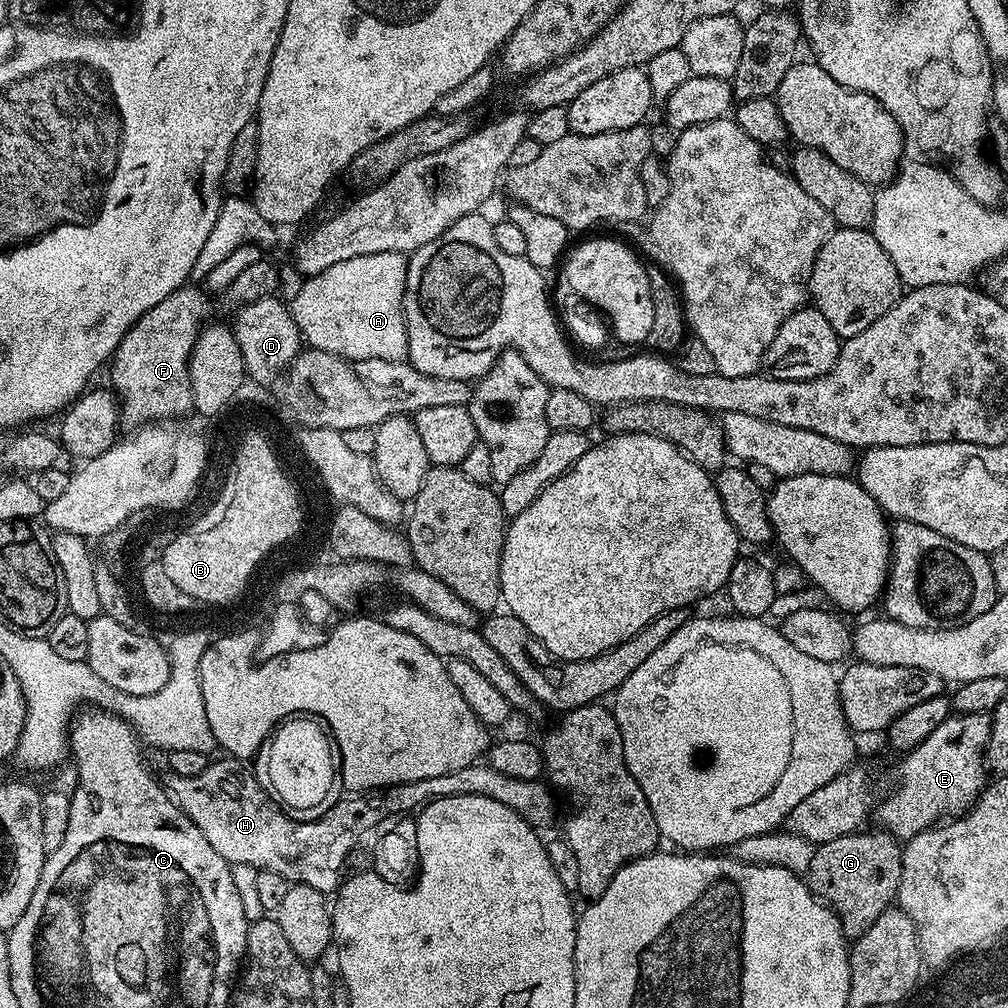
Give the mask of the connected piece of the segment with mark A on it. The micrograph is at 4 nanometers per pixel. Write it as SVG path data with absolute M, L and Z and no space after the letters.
M387 252L386 254L366 254L362 258L350 258L350 262L338 262L330 266L330 270L322 270L322 274L307 277L304 285L296 292L296 297L290 300L292 317L298 326L301 337L306 341L309 349L328 351L330 354L338 355L347 361L359 361L366 359L388 359L403 361L406 356L406 322L404 321L404 283L406 282L406 270L408 261L403 252Z

